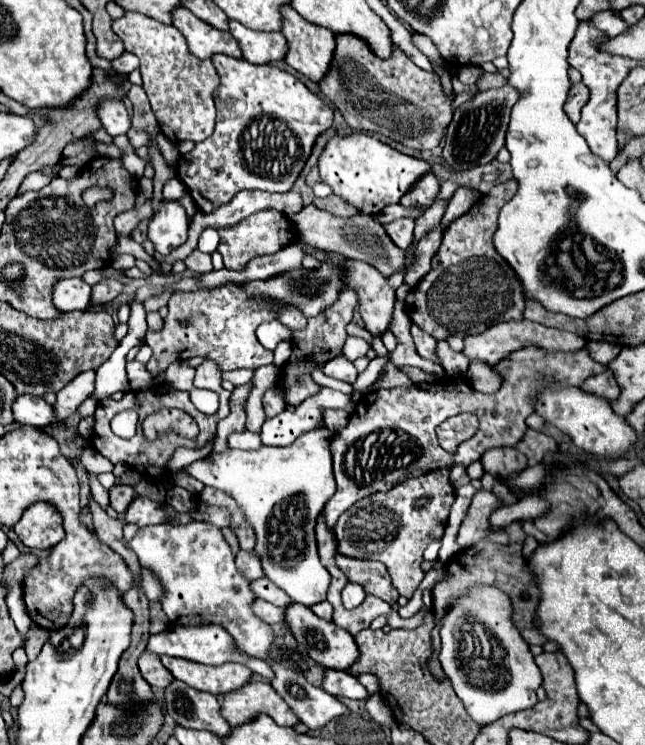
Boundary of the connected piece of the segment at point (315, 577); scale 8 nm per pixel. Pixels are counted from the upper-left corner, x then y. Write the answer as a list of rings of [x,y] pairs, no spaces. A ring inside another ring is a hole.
[[[317,427],[299,435],[289,447],[261,447],[257,451],[235,451],[195,461],[187,467],[189,475],[199,479],[203,485],[225,491],[235,499],[239,509],[245,513],[247,523],[255,531],[257,545],[255,553],[261,559],[263,573],[279,589],[283,589],[295,603],[315,605],[327,599],[327,589],[331,583],[329,571],[319,561],[315,525],[323,511],[323,505],[335,493],[335,479],[331,467],[331,437],[327,427]],[[303,495],[305,521],[303,527],[295,527],[291,521],[279,521],[275,511],[281,503],[289,503],[291,497]]]

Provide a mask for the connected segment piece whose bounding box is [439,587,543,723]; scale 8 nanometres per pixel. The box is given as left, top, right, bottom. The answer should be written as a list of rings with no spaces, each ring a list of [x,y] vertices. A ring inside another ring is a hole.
[[[473,587],[465,599],[459,599],[447,611],[447,615],[443,617],[443,627],[441,627],[439,661],[441,661],[445,675],[449,677],[451,685],[453,685],[453,691],[463,701],[469,717],[475,723],[493,723],[495,719],[499,719],[503,715],[529,709],[537,703],[537,689],[543,683],[543,675],[533,661],[529,645],[523,641],[523,637],[519,635],[517,627],[511,621],[509,597],[503,595],[497,587]],[[467,619],[477,619],[487,631],[491,631],[499,639],[501,647],[505,649],[505,667],[509,669],[509,675],[511,675],[507,687],[473,687],[473,683],[469,683],[469,677],[461,675],[461,641],[463,641],[461,625]]]

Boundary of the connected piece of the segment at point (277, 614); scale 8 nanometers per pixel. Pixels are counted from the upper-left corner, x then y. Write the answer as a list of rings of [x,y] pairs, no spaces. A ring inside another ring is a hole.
[[[263,599],[253,601],[253,613],[265,623],[279,623],[283,619],[281,607],[275,607],[275,605],[271,605],[271,603],[263,601]]]

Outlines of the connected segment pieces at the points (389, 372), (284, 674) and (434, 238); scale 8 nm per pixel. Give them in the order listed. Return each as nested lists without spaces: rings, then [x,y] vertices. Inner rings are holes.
[[[385,365],[383,367],[383,379],[379,381],[379,389],[381,387],[409,387],[409,383],[411,383],[411,379],[405,375],[405,373],[401,373],[401,371],[397,371],[397,369],[393,369],[393,367],[389,367],[389,365]]]
[[[271,663],[271,667],[275,671],[275,679],[271,681],[275,691],[281,693],[297,719],[309,729],[321,729],[333,717],[345,713],[347,707],[335,695],[329,695],[321,687],[309,685],[303,675],[297,675],[277,663]]]
[[[437,227],[435,231],[431,231],[427,237],[423,237],[417,243],[417,247],[415,247],[415,263],[409,267],[409,271],[405,275],[405,283],[407,285],[415,287],[419,283],[419,279],[429,273],[429,269],[431,269],[431,257],[439,249],[441,237],[443,237],[443,227]]]

